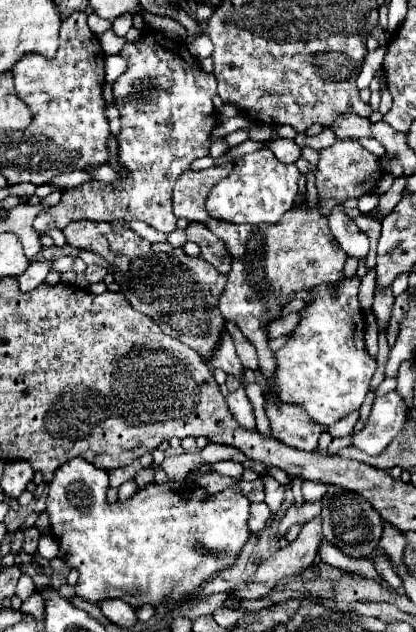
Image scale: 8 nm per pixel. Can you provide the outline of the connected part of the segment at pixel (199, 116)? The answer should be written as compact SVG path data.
M151 30L149 34L143 34L133 42L125 42L119 56L127 62L127 70L113 82L113 98L121 114L121 132L117 136L121 178L117 178L111 184L91 180L75 188L63 190L59 204L37 214L37 218L33 220L33 226L39 234L51 228L63 228L67 226L67 222L73 220L95 220L95 222L143 220L159 232L175 230L175 214L171 208L171 186L179 174L189 170L191 160L209 154L207 138L211 130L217 126L217 114L211 102L211 98L217 94L217 80L211 72L201 70L199 60L191 56L191 52L183 42L173 42L159 30Z

